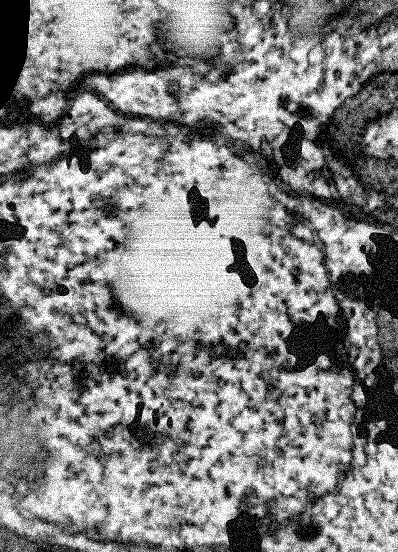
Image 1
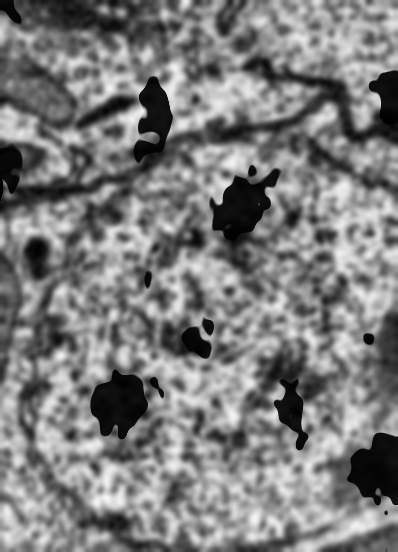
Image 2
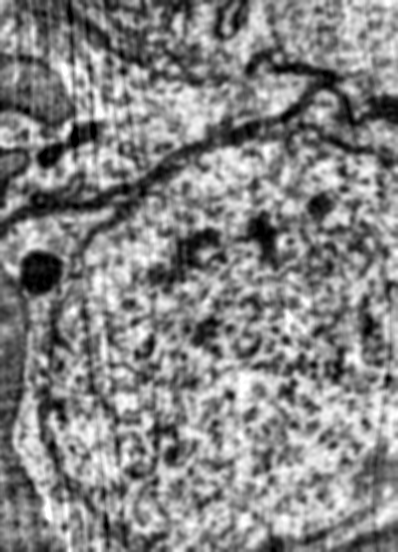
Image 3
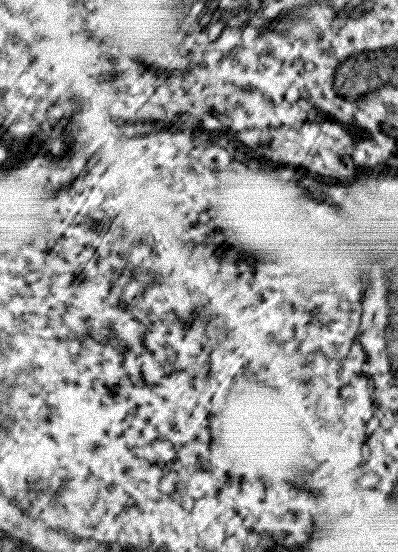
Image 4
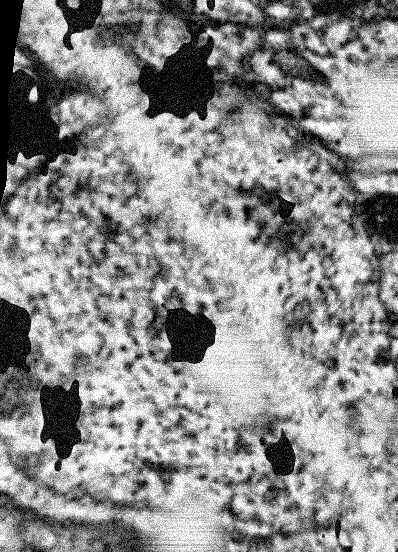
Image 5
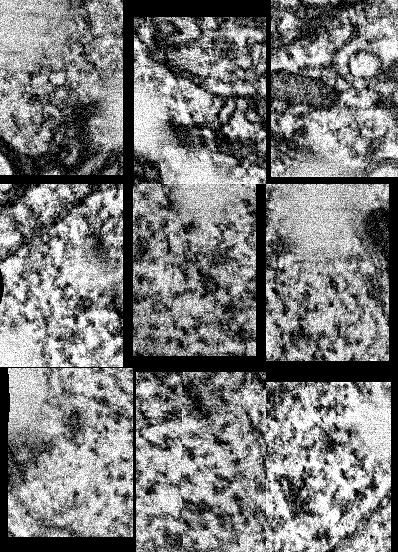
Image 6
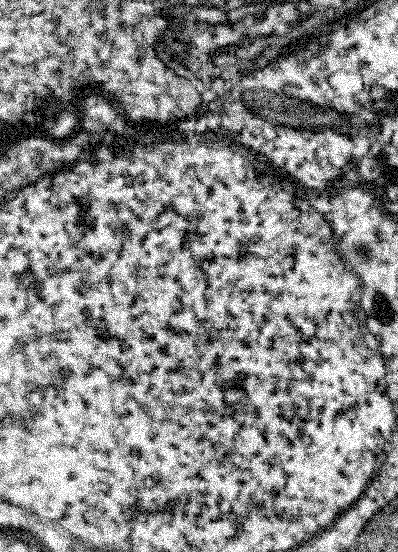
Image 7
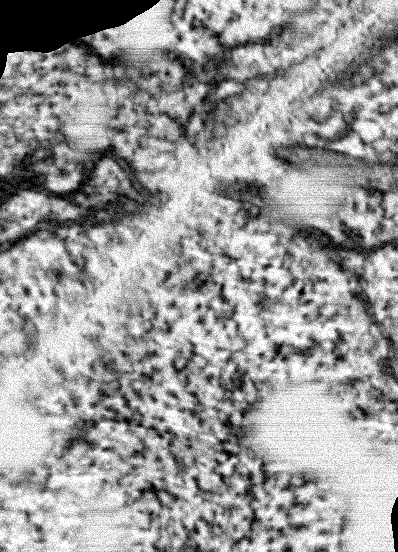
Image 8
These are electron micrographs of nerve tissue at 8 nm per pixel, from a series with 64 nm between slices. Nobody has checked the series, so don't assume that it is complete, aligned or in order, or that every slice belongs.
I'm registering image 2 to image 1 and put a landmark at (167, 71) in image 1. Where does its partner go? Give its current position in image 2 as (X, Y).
(253, 75)

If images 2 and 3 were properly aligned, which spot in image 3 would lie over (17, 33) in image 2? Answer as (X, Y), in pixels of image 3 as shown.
(22, 25)

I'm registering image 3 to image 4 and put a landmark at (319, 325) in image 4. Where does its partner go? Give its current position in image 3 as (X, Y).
(89, 358)

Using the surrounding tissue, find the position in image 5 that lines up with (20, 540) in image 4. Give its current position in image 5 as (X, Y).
(25, 507)

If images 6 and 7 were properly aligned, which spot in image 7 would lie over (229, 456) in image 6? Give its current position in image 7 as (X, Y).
(177, 455)

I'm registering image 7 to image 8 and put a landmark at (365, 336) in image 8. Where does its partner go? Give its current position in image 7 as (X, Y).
(340, 280)

